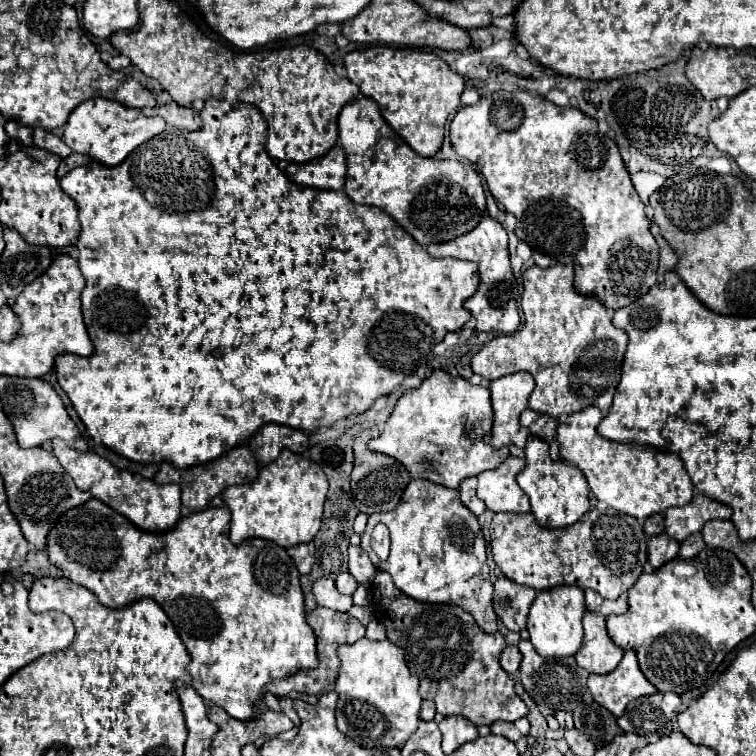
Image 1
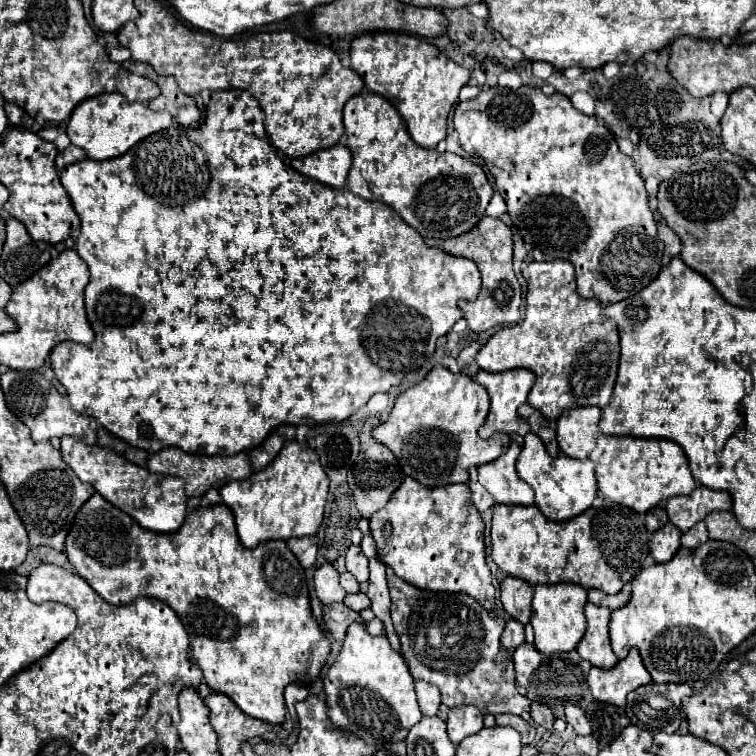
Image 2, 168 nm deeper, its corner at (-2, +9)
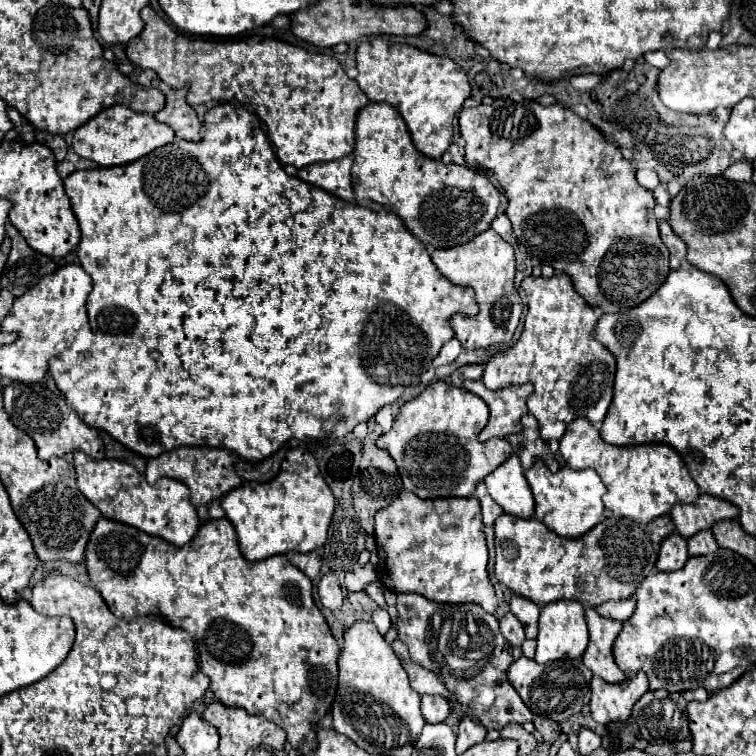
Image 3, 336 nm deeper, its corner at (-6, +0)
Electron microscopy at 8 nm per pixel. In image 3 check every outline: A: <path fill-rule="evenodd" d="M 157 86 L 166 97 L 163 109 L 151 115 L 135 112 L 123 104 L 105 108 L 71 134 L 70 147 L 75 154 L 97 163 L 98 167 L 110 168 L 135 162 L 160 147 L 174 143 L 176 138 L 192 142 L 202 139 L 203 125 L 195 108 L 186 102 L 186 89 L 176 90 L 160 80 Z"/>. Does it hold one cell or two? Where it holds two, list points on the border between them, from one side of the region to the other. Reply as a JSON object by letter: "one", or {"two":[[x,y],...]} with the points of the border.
{"A":{"two":[[154,115],[159,121],[166,123],[174,131],[176,137]]}}

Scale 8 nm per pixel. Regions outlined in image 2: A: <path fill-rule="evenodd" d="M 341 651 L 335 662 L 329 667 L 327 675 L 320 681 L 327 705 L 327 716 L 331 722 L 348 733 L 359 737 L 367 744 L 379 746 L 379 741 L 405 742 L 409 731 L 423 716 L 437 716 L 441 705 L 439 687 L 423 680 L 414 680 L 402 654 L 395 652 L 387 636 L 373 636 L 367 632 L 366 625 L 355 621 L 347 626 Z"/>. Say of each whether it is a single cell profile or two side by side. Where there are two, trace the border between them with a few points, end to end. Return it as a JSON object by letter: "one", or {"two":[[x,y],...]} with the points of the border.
{"A":{"two":[[414,680],[413,687],[416,700],[420,711],[424,715]]}}

